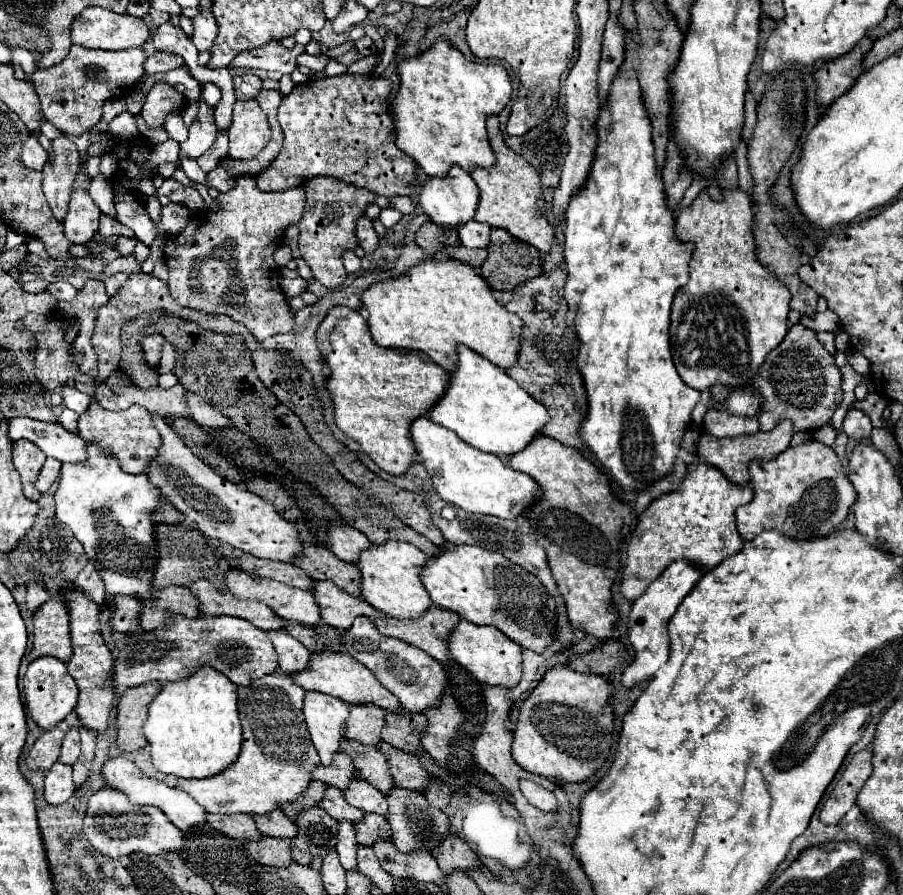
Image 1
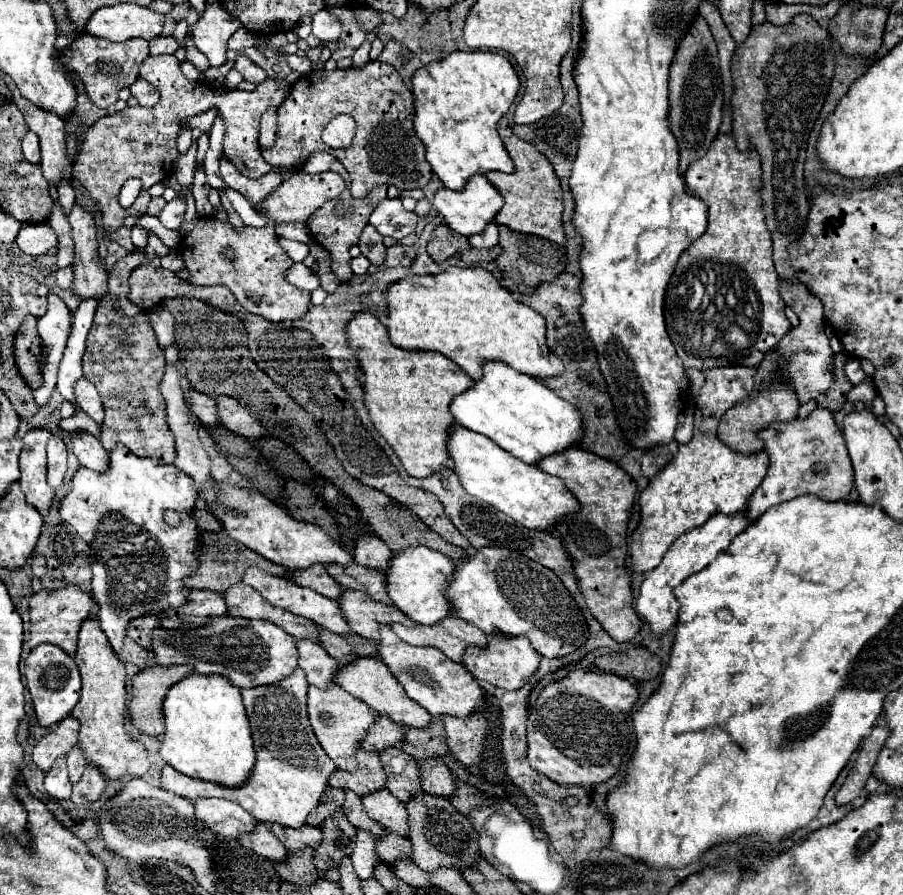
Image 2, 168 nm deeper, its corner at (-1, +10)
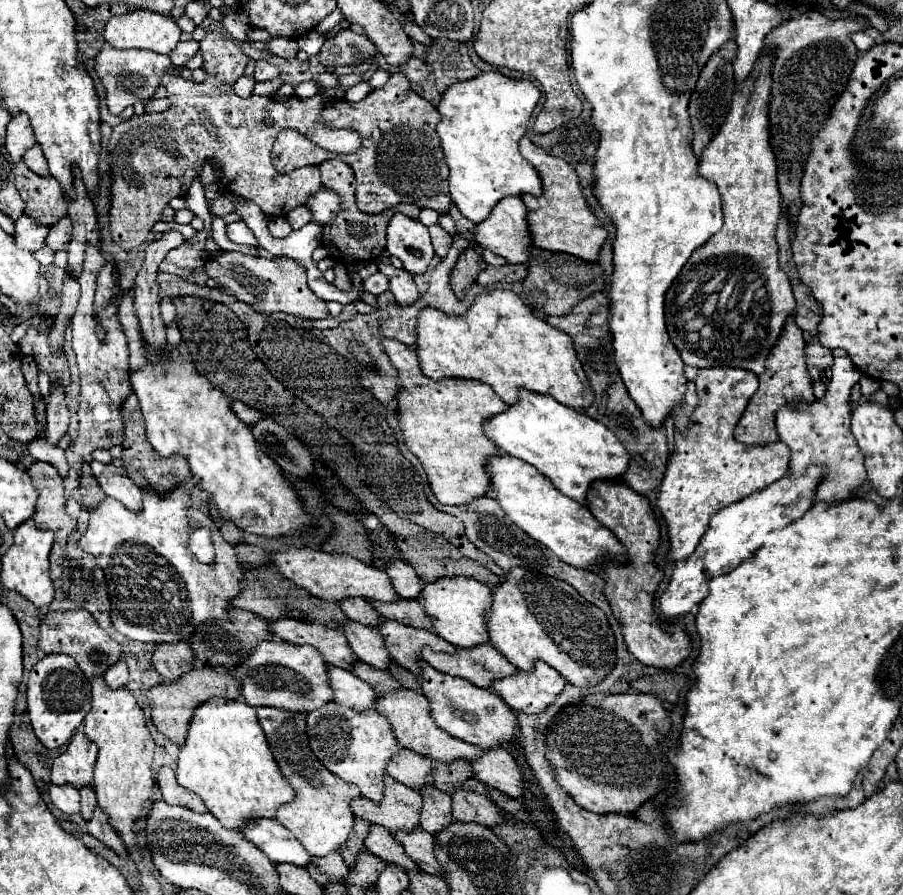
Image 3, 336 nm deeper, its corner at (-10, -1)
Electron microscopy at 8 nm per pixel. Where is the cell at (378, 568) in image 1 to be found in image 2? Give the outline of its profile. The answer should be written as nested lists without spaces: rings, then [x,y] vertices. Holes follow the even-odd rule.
[[[423,546],[407,548],[403,554],[393,556],[391,566],[385,572],[389,598],[403,614],[407,614],[417,624],[427,624],[427,626],[439,624],[441,620],[453,614],[453,608],[445,598],[445,588],[447,582],[453,580],[453,574],[455,574],[455,562],[451,558]]]

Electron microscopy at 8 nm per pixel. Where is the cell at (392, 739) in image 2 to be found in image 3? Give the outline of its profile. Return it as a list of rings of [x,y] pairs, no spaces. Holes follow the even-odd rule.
[[[400,747],[396,757],[392,757],[392,761],[388,763],[386,773],[392,779],[396,779],[412,789],[418,789],[418,787],[430,783],[432,763],[434,761],[430,757],[418,757],[416,753],[412,753],[412,749]]]

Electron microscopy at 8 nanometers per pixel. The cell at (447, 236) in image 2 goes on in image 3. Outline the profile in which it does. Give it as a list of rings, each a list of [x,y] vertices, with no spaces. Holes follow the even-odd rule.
[[[468,247],[464,249],[464,253],[460,253],[452,269],[452,291],[456,293],[456,297],[464,297],[464,291],[470,287],[472,281],[476,281],[476,275],[482,269],[486,269],[486,261],[482,259],[482,255],[478,255],[474,247]]]

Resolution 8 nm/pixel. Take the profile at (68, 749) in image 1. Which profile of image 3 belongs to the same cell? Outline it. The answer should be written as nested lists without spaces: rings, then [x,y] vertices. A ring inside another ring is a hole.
[[[82,787],[80,789],[80,803],[82,803],[82,817],[84,819],[90,819],[92,815],[92,809],[96,807],[96,795],[94,795],[94,789],[92,787]]]

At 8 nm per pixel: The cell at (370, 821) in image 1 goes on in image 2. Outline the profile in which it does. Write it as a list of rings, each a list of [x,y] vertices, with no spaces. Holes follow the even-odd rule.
[[[387,830],[387,836],[377,838],[377,850],[379,850],[379,858],[387,864],[393,864],[395,860],[411,858],[411,842],[391,834],[389,830]]]

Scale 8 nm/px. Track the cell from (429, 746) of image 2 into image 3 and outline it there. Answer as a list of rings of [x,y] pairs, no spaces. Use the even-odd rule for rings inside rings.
[[[456,759],[448,765],[436,761],[432,769],[432,785],[448,795],[452,795],[458,787],[468,791],[478,791],[482,787],[480,779],[472,773],[470,763],[464,759]]]

